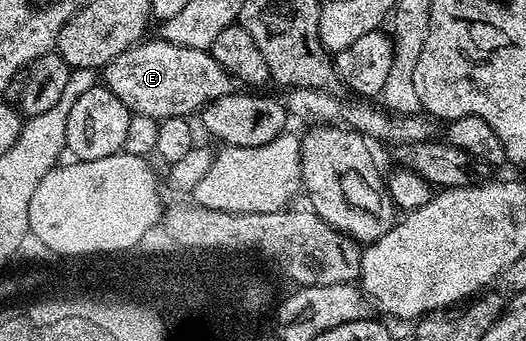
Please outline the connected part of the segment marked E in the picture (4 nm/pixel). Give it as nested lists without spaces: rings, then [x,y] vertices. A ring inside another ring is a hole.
[[[154,38],[138,42],[131,48],[131,98],[128,103],[134,113],[142,112],[145,116],[184,116],[186,118],[200,113],[206,104],[215,98],[223,98],[227,94],[238,91],[239,80],[225,65],[213,57],[212,51],[203,48],[192,48],[183,44],[176,44],[170,40]]]

